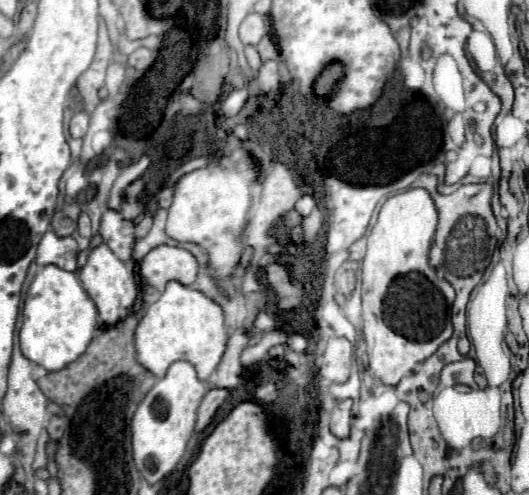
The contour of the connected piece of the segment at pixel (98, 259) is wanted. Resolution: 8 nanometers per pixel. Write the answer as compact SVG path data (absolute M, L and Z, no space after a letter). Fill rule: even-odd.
M104 242L90 250L86 264L78 272L78 278L82 280L90 298L96 302L98 314L104 324L116 324L130 314L134 300L136 300L136 292L138 292L136 278L134 278L132 270L128 270Z

